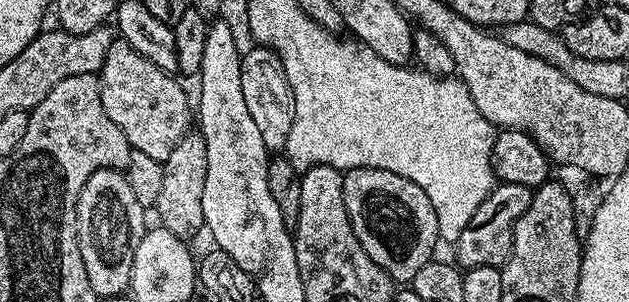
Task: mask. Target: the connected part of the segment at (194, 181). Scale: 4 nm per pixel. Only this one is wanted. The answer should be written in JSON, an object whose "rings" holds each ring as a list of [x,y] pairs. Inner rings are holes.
{"rings":[[[201,131],[187,132],[180,142],[176,142],[176,150],[168,154],[163,163],[164,186],[160,186],[160,198],[156,205],[156,213],[160,219],[161,227],[172,234],[176,234],[184,241],[189,241],[198,231],[203,231],[204,225],[204,178],[208,178],[208,150]]]}

